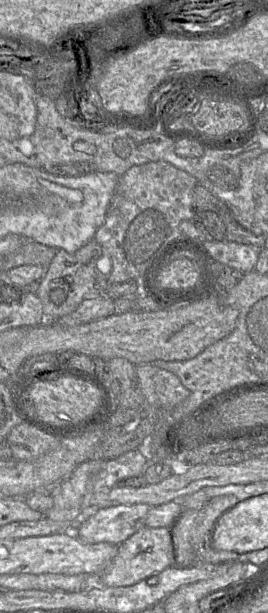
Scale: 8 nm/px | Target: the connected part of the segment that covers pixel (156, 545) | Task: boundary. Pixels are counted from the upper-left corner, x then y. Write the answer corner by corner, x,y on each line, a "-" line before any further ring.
144,526
118,545
117,555
110,566
99,574
100,584
106,587
130,586
173,564
174,549
170,527
148,528

